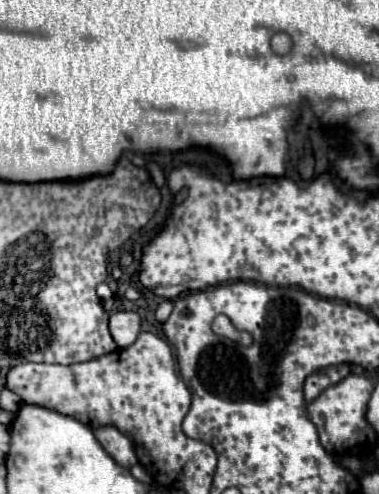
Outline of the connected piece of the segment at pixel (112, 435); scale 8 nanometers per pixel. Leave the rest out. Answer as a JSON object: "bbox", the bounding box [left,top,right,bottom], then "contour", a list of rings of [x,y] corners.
{"bbox":[94,425,138,467],"contour":[[[110,425],[98,427],[98,429],[94,429],[94,435],[102,443],[102,447],[110,453],[110,457],[114,457],[114,461],[118,461],[118,465],[134,467],[138,463],[130,439],[126,439],[126,435],[120,433],[116,427],[110,427]]]}

